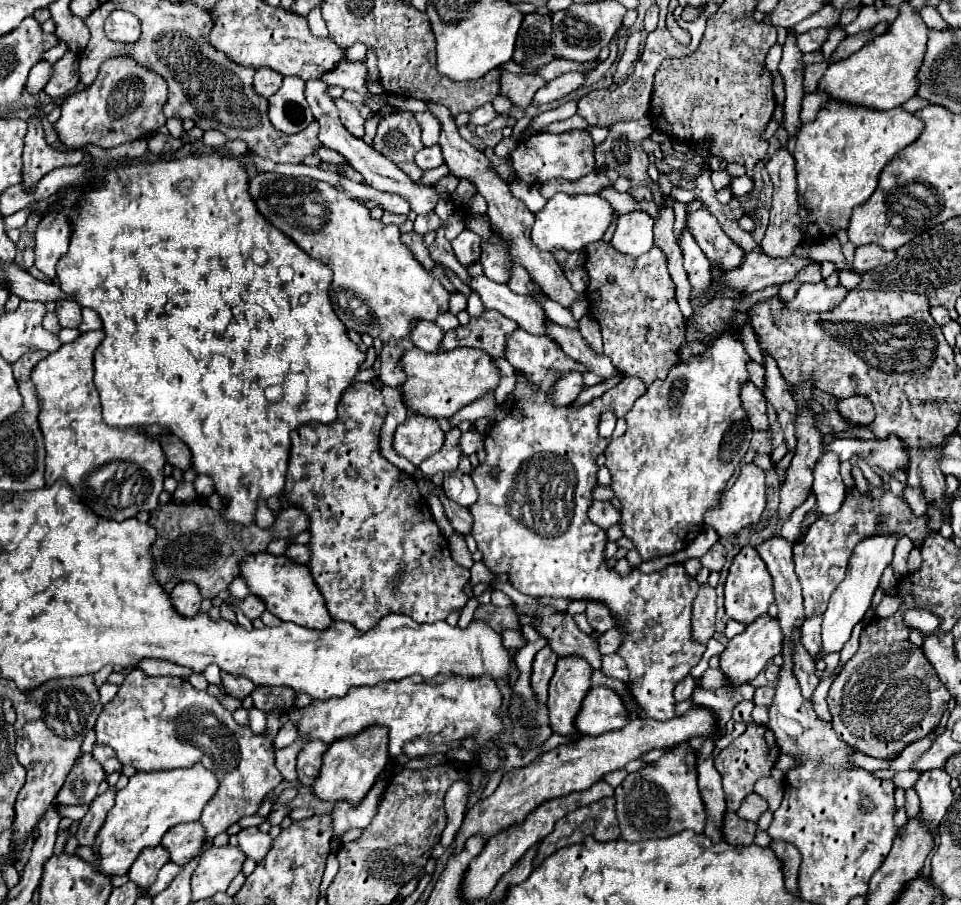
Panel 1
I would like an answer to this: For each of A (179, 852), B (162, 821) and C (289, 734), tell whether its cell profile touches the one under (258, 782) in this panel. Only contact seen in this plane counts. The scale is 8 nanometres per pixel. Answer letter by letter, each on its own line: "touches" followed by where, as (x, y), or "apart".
A: touches (206, 833)
B: touches (190, 766)
C: touches (277, 734)

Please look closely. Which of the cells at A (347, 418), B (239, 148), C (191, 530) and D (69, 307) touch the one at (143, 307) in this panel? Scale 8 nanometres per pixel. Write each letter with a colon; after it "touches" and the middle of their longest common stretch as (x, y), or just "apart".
A: touches (307, 423)
B: touches (233, 156)
C: touches (234, 520)
D: touches (77, 303)

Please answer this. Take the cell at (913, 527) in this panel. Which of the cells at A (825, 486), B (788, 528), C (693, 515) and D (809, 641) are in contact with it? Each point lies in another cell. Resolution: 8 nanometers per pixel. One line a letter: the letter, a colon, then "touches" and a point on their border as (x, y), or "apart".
A: touches (839, 507)
B: touches (799, 537)
C: apart
D: touches (815, 615)

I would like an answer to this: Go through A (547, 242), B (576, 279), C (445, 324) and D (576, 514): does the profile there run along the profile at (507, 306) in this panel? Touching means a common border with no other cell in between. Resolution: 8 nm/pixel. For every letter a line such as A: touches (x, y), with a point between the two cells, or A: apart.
A: apart
B: apart
C: apart
D: touches (531, 333)

